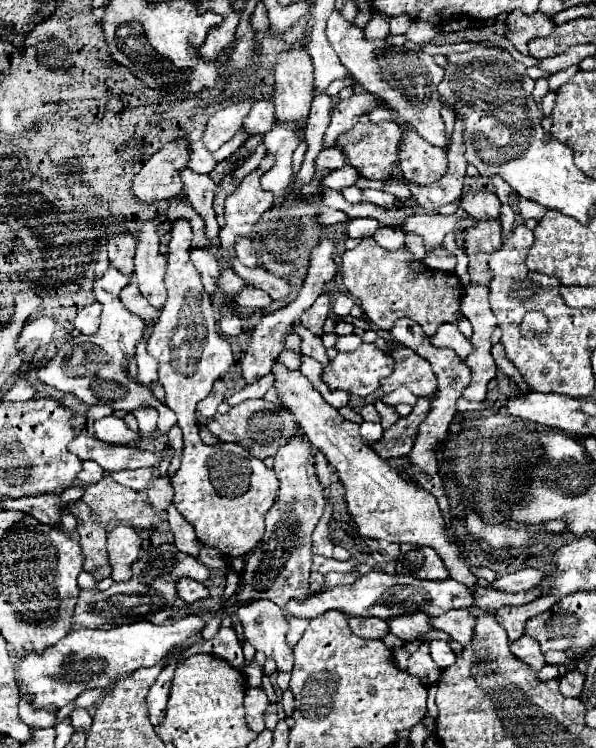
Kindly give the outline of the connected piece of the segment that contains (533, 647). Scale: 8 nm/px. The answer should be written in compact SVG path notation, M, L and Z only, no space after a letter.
M524 635L524 637L520 637L518 641L510 643L510 651L512 651L514 657L518 657L518 659L524 661L526 665L530 665L534 671L540 671L540 669L546 665L538 641L532 639L532 637L528 637L528 635Z

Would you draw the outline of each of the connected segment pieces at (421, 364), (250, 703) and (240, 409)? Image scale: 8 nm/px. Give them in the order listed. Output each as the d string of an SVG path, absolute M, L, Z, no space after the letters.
M396 339L386 343L384 353L394 359L394 371L380 381L380 389L384 393L392 393L398 387L408 387L416 397L436 397L436 375L432 373L428 359L420 357Z
M262 687L256 689L248 689L246 691L246 699L244 699L244 707L246 707L246 723L252 731L264 731L264 711L268 705L268 697L264 693Z
M248 399L242 401L236 407L230 407L230 411L226 415L216 413L216 417L212 417L212 421L204 421L204 427L218 437L218 441L232 441L232 443L240 443L244 449L248 449L252 455L256 455L258 459L266 459L266 457L274 457L276 451L280 449L280 445L286 445L292 437L300 437L302 431L296 425L296 419L292 417L292 413L288 413L288 409L274 405L266 399Z

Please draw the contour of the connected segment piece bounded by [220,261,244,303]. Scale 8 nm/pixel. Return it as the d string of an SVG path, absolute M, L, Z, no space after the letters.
M220 261L220 269L222 269L222 277L220 277L220 289L228 295L228 301L234 301L234 295L240 293L240 289L244 287L244 281L234 275L232 269L226 269L226 265Z

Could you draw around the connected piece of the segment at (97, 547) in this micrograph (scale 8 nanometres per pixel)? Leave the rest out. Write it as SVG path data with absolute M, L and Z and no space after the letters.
M80 499L70 503L68 511L80 521L78 533L84 555L84 571L92 573L96 579L110 577L112 567L106 555L106 529L98 521L92 521L92 511L88 505L82 505Z

